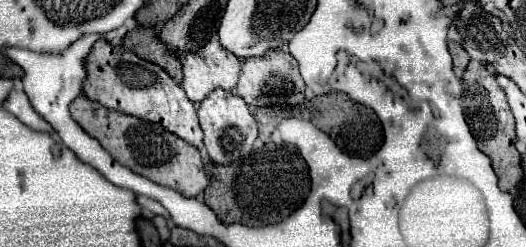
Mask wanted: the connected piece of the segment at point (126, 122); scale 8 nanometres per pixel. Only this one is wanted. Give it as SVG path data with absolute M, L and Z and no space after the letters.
M85 95L77 97L71 103L71 115L91 137L95 137L101 143L101 147L115 161L129 167L131 171L135 171L163 187L171 187L171 189L183 193L185 197L197 197L209 185L209 177L207 177L205 165L201 161L199 149L189 145L187 141L181 141L181 137L169 133L165 127L151 123L151 121L137 119L133 115L111 111L111 109L103 107L101 103L87 99Z

